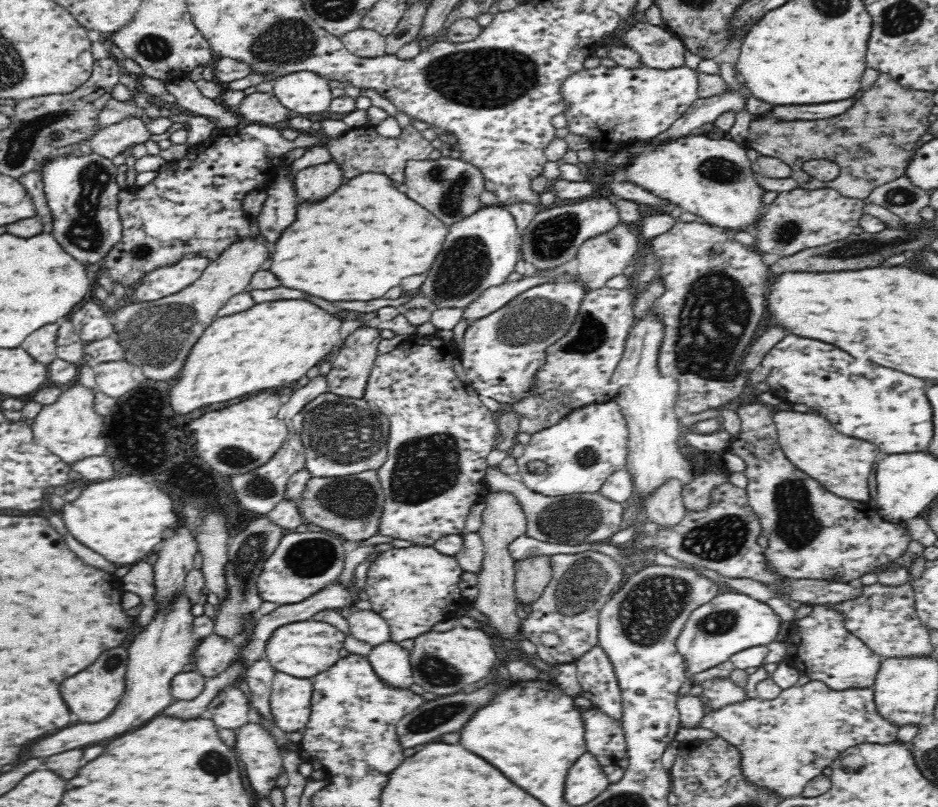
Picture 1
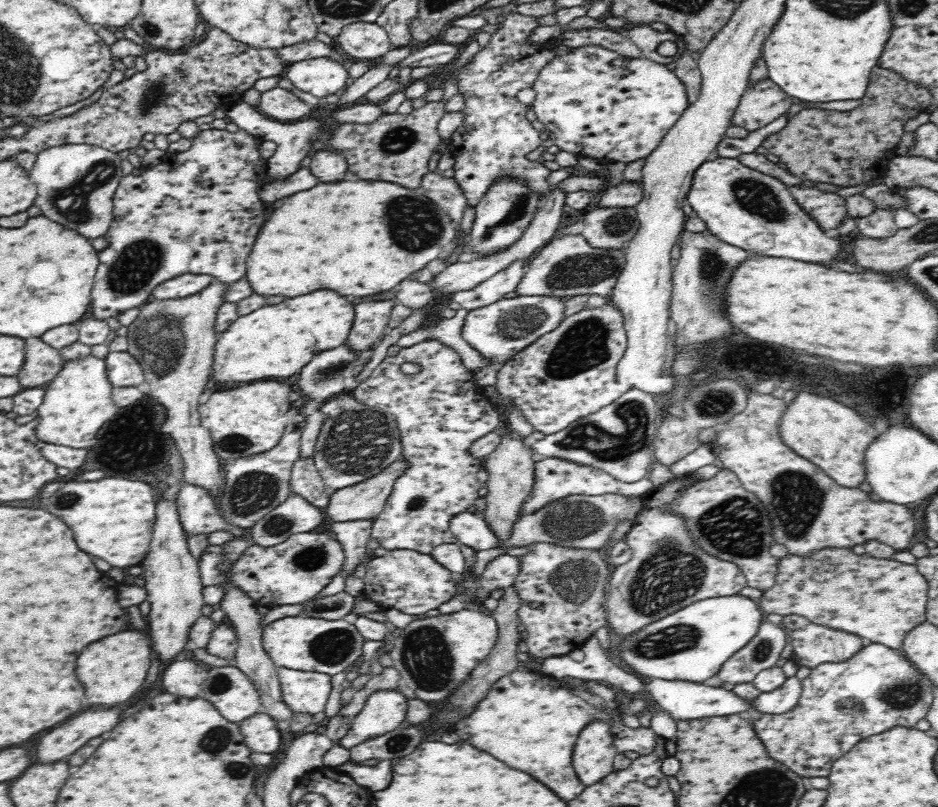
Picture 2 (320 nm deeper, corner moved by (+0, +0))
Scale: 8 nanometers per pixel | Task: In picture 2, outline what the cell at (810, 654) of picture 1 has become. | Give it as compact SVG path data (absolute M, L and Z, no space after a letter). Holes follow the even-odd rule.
M796 614L785 616L781 626L787 634L788 650L792 652L792 659L799 667L807 666L813 669L827 662L844 662L852 658L866 644L857 634L818 625Z

